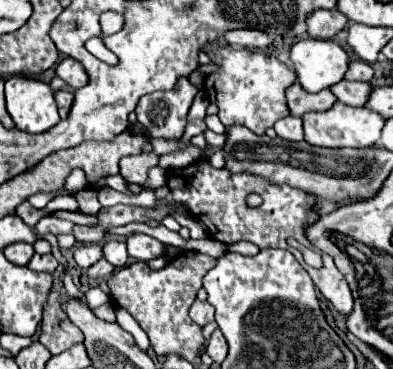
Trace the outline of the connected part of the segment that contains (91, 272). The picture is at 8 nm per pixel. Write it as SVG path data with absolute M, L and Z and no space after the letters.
M104 258L100 262L96 262L92 268L88 268L88 276L94 278L94 280L100 280L100 278L106 278L114 272L114 266L108 264Z

